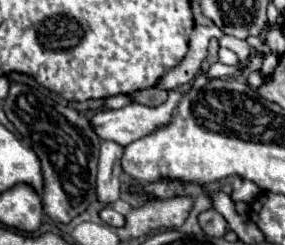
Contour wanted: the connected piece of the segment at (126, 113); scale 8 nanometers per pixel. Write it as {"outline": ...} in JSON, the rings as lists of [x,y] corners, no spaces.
{"outline":[[[170,90],[168,100],[156,108],[134,102],[120,110],[102,110],[92,116],[92,124],[102,140],[114,140],[126,146],[170,124],[174,108],[178,108],[180,98],[182,96],[176,90]]]}

